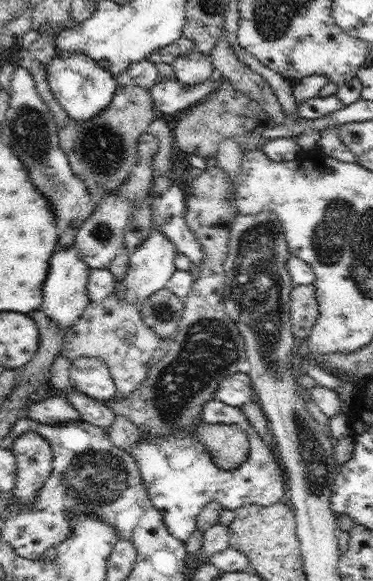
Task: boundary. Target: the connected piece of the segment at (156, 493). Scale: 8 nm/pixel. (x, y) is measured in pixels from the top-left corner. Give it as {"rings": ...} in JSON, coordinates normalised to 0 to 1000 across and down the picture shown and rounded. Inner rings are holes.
{"rings":[[[574,685],[544,695],[539,725],[606,731],[625,726],[662,749],[670,778],[641,806],[590,807],[568,793],[566,780],[528,754],[536,749],[531,731],[515,744],[477,742],[450,752],[378,756],[349,780],[373,800],[373,814],[408,867],[437,885],[448,912],[491,933],[523,914],[539,876],[566,862],[592,866],[598,876],[630,878],[673,867],[716,873],[764,861],[769,854],[759,807],[737,773],[716,769],[705,754],[673,737],[670,725],[651,718],[643,701],[609,697]]]}

